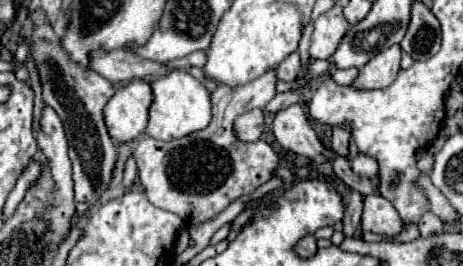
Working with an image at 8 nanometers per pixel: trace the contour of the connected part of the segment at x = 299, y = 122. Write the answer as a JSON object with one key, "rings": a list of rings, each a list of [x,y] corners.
{"rings":[[[299,103],[289,105],[275,113],[273,133],[283,149],[309,157],[321,175],[333,177],[333,169],[323,157],[323,145],[317,139],[313,127],[309,125],[307,115]]]}

